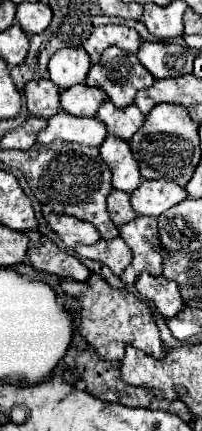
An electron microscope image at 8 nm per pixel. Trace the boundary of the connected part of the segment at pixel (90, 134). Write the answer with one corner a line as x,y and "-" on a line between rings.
57,111
47,119
45,129
37,133
37,143
49,145
55,139
67,143
79,143
89,147
99,147
107,137
105,125
97,117
75,117
65,111

